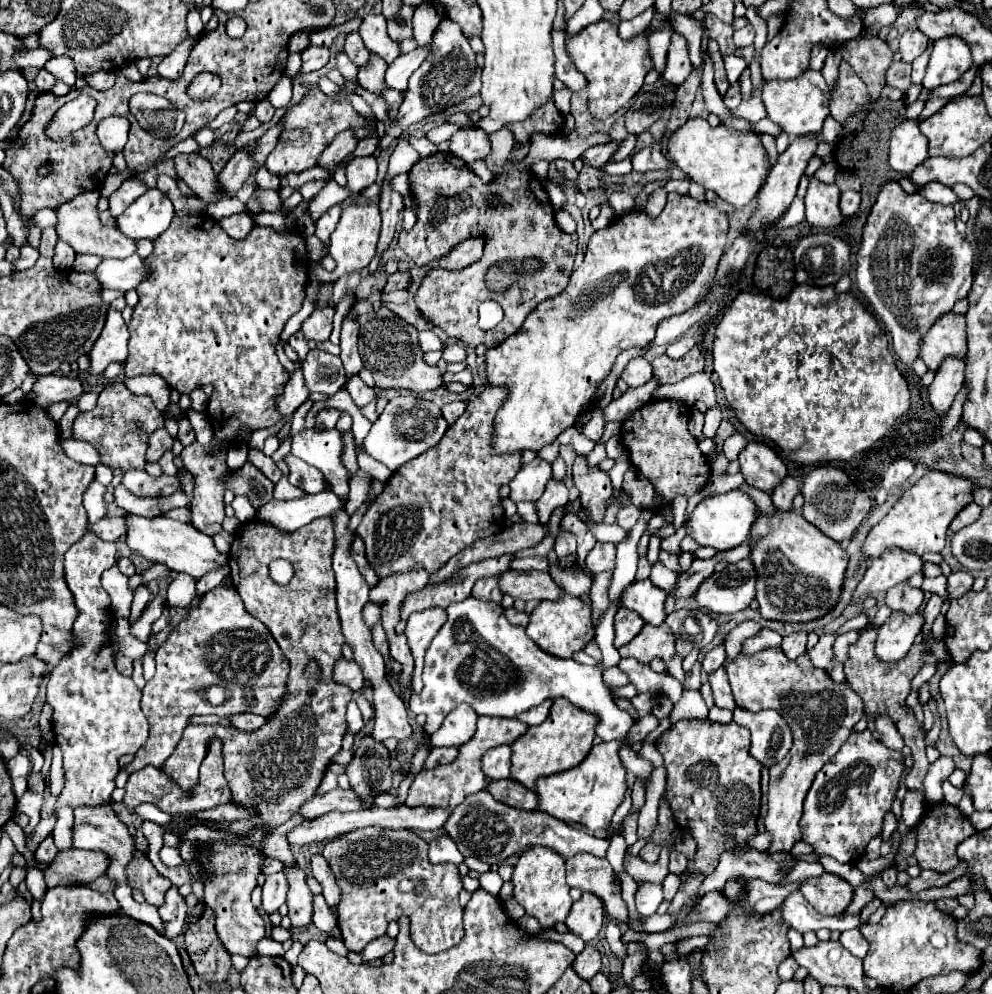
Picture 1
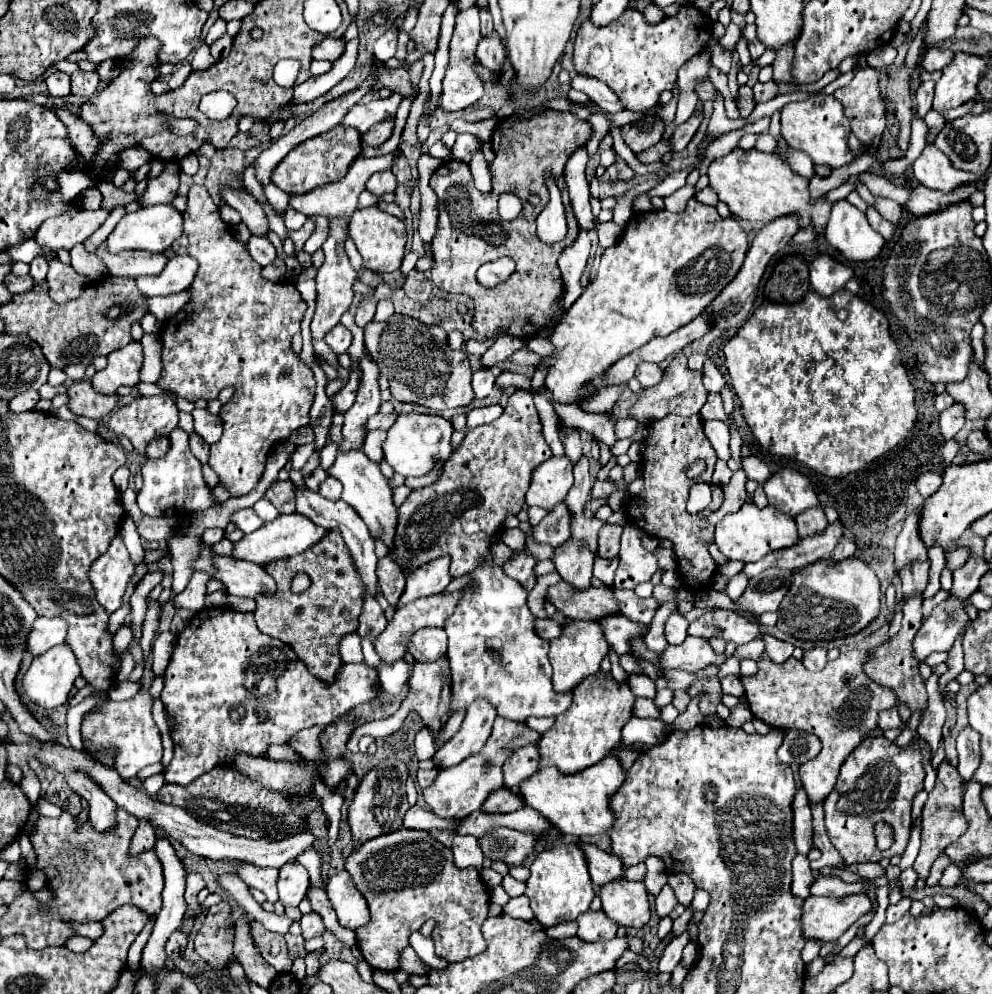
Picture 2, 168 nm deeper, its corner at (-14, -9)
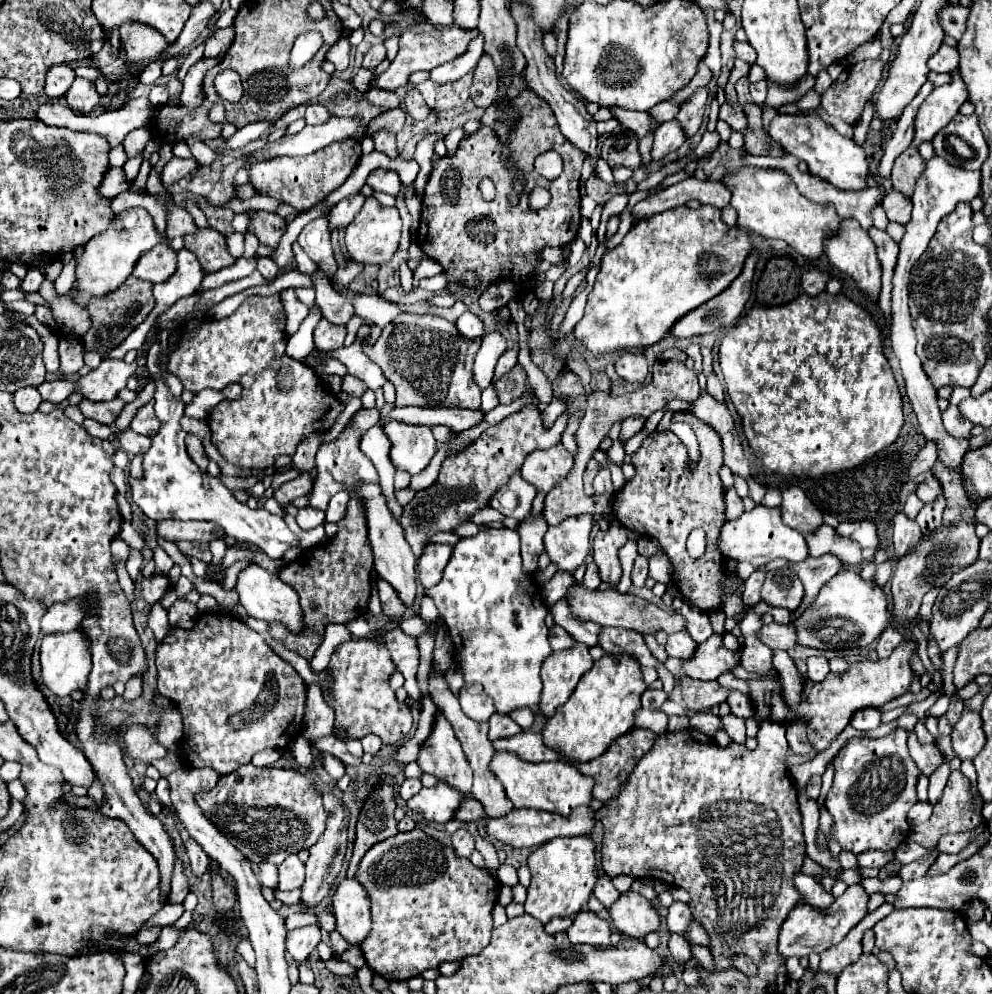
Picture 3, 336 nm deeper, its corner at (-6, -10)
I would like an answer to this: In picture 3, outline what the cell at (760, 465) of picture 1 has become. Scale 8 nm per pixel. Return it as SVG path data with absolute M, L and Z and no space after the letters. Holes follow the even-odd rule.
M788 487L782 491L782 521L802 535L814 531L818 525L822 525L822 513L814 507L814 503L806 497L806 493L800 487Z

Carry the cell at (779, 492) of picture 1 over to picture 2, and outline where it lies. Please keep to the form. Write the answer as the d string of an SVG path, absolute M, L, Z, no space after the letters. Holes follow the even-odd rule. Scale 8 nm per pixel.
M818 508L818 510L806 510L806 514L798 514L796 524L798 524L798 532L802 534L802 538L808 538L818 532L824 532L828 526L828 520L822 508Z

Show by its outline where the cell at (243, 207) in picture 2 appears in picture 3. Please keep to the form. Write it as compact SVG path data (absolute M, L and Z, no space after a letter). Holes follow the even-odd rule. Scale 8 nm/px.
M248 211L248 217L250 217L248 233L254 233L262 245L278 247L278 241L286 231L286 221L280 215L266 211Z

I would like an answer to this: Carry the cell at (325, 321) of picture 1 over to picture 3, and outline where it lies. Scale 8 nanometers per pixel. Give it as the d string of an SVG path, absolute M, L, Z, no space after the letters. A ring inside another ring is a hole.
M322 319L316 329L314 329L314 343L316 343L316 349L318 351L336 351L342 347L344 343L344 337L346 337L346 329L342 325L334 325L326 319Z

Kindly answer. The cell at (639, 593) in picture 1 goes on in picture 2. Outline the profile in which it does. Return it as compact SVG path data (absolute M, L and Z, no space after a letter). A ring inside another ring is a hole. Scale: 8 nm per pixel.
M676 612L666 622L666 640L668 644L682 644L688 636L688 620Z

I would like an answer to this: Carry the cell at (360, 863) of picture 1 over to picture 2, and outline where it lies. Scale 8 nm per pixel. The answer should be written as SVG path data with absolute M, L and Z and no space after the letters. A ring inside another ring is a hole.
M396 830L390 834L382 834L370 842L358 846L346 860L346 870L350 872L358 890L366 896L370 906L370 922L356 932L356 940L364 960L376 970L396 972L400 968L400 954L408 946L408 938L412 932L420 930L426 920L434 920L436 926L432 930L432 940L436 956L446 962L462 962L470 956L476 956L486 950L486 940L482 936L482 922L488 918L490 892L486 894L486 886L476 868L456 868L452 850L440 844L426 830Z

